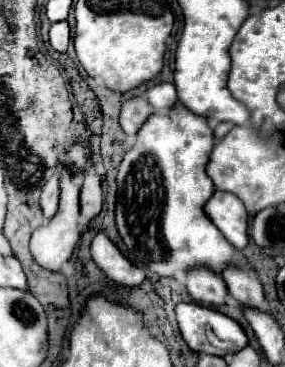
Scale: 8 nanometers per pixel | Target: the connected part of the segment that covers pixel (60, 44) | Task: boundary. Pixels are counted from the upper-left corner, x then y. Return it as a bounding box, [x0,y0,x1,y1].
[50,20,70,52]

